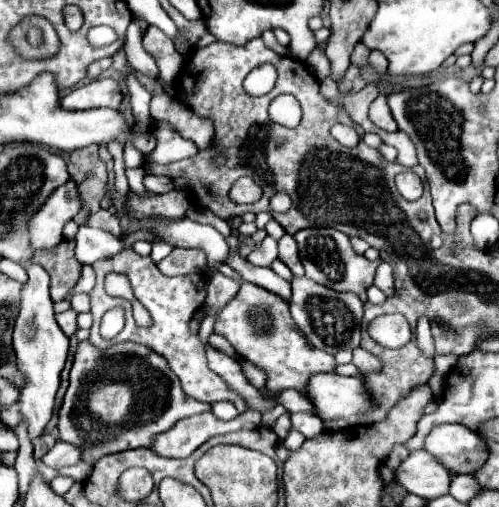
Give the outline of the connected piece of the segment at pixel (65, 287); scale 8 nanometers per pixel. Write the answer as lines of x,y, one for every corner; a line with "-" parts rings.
63,240
53,250
37,250
33,262
41,264
51,276
51,298
53,302
65,300
75,288
81,276
81,262
75,258
75,242

